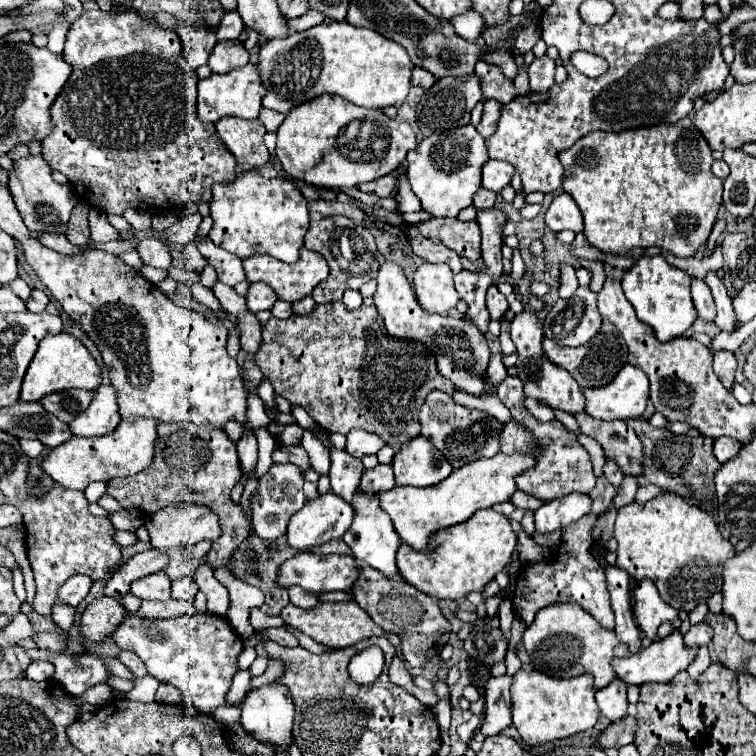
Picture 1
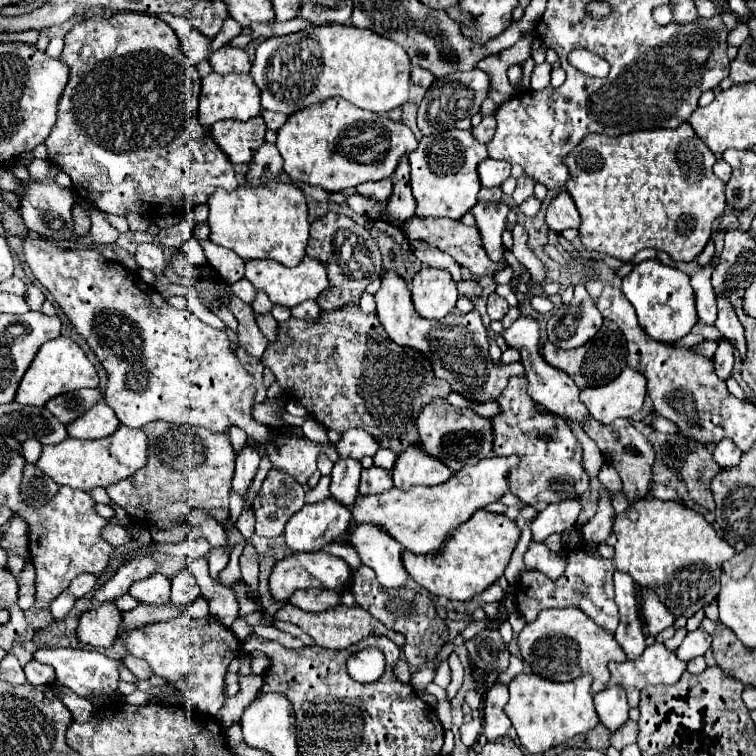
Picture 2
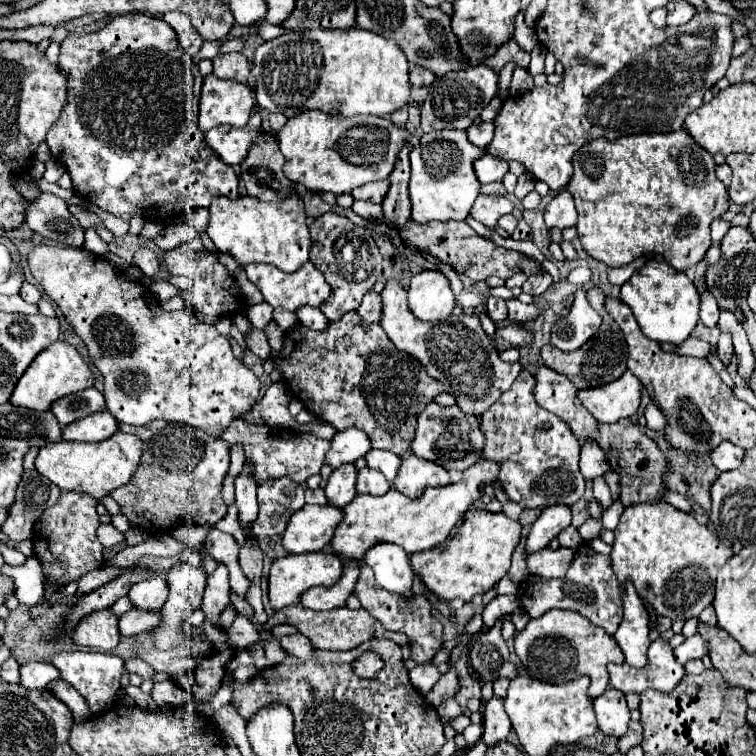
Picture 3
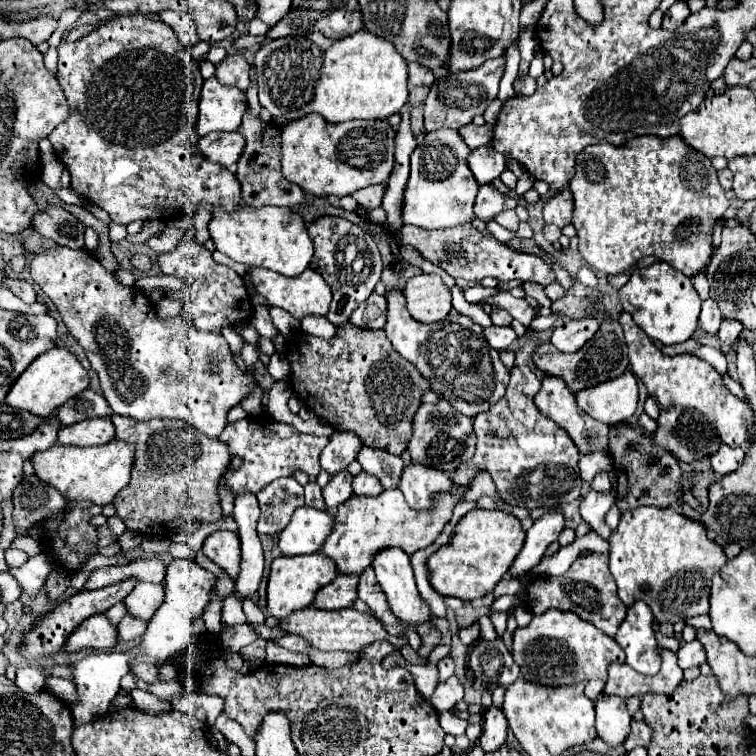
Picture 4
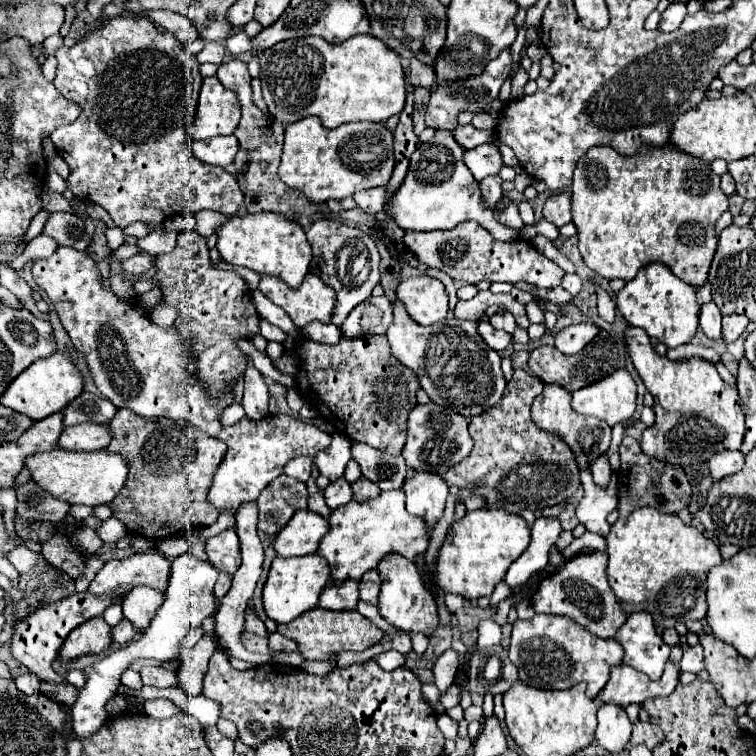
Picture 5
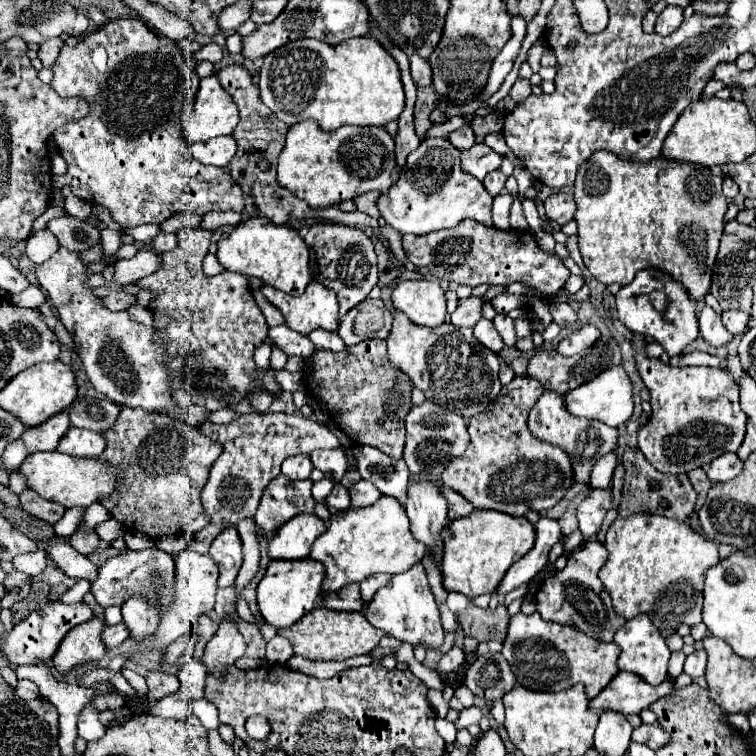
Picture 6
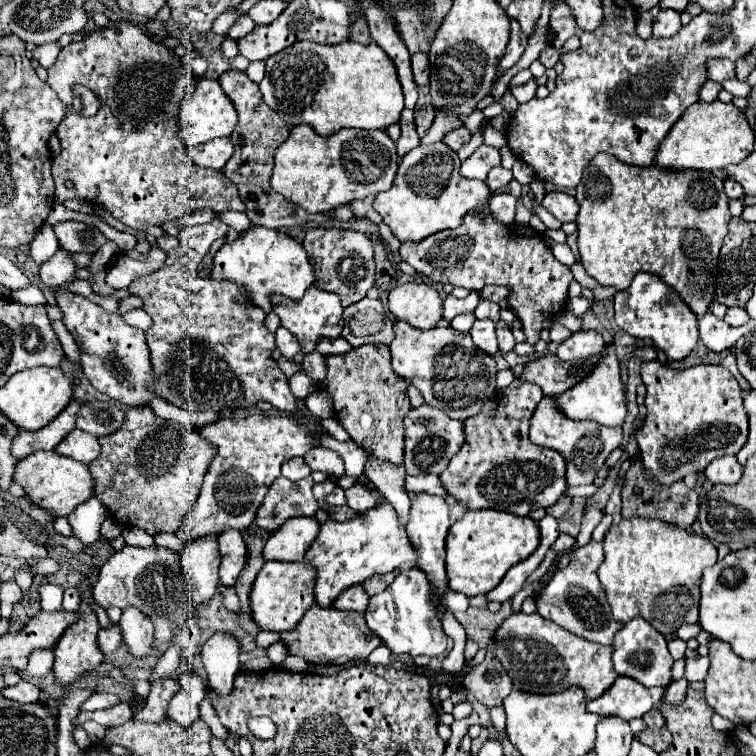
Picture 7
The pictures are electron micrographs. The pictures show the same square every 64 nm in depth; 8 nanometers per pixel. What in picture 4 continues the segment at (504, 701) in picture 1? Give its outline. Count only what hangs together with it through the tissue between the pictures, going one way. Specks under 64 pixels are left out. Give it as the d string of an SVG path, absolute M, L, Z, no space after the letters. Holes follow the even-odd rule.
M494 704L490 708L486 708L484 712L484 724L482 724L482 736L478 738L478 742L482 744L482 748L486 752L498 750L498 746L502 746L506 742L506 732L508 732L508 724L506 724L506 716L502 712L502 708L496 708Z

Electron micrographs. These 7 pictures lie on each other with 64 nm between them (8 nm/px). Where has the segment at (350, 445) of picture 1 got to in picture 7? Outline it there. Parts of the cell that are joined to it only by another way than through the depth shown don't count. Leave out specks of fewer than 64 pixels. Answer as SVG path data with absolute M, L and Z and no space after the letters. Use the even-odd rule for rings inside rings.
M312 448L304 460L312 470L320 470L328 476L328 480L338 482L344 476L344 460L338 452L334 450L324 450L324 448Z

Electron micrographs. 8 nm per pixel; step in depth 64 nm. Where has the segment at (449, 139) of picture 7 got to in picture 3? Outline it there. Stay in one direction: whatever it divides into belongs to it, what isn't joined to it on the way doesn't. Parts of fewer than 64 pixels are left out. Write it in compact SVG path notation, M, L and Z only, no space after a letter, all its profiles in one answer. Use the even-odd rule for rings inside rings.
M482 122L480 126L472 124L472 126L466 130L466 134L468 134L468 138L470 138L472 144L476 144L476 146L480 146L480 148L486 148L486 146L490 144L490 140L492 140L494 124L492 124L492 122Z

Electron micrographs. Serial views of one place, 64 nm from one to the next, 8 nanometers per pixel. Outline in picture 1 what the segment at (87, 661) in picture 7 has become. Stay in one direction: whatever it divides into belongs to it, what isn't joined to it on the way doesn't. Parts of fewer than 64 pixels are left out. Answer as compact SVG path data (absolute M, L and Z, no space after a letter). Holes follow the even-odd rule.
M100 596L88 604L82 614L82 634L92 642L100 642L116 630L124 616L126 608L116 598Z

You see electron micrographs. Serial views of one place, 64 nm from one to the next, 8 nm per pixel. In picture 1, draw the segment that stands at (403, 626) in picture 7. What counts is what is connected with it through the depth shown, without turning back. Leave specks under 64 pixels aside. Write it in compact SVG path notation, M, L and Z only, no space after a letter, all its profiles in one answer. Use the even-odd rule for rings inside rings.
M358 490L352 500L352 506L354 506L354 522L352 522L350 530L344 534L344 542L350 546L352 554L360 562L380 570L386 576L396 576L398 574L396 550L398 550L400 536L394 532L394 526L390 524L390 516L386 516L386 512L382 512L382 508L378 508L378 494Z

